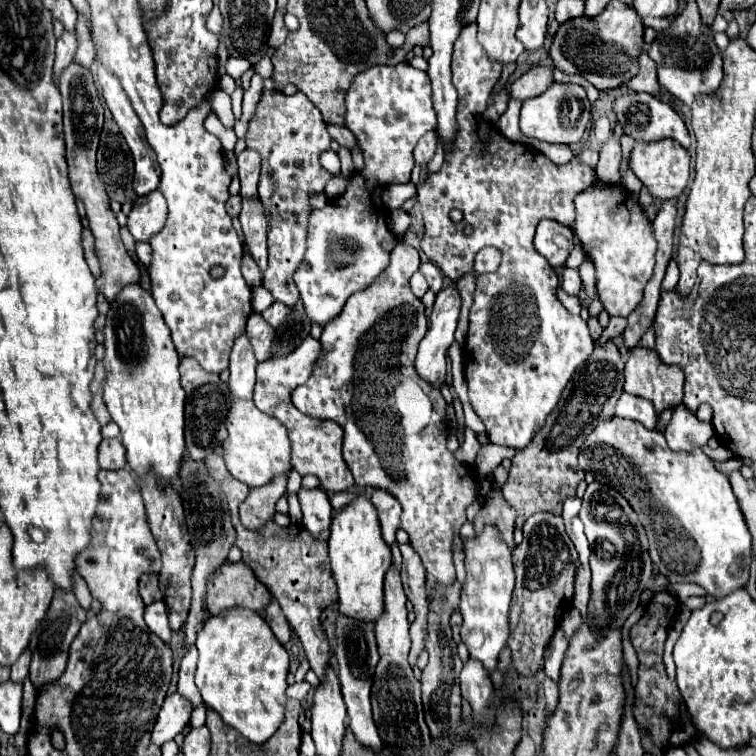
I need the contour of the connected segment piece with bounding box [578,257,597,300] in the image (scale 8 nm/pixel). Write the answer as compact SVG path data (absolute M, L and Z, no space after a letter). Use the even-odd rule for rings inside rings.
M585 257L583 263L578 269L582 284L584 285L587 295L592 300L597 294L596 290L596 276L594 264Z

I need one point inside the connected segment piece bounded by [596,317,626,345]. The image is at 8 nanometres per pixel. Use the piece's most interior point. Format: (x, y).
(617, 325)

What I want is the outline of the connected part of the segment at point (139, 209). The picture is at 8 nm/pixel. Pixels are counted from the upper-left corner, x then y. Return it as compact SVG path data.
M156 189L144 197L138 197L130 215L128 231L136 241L150 241L166 223L166 201Z

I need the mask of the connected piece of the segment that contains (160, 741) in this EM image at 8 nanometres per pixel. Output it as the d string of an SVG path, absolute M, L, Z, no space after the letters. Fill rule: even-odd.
M178 693L168 695L154 725L152 743L162 747L164 743L172 741L188 725L190 713L192 713L192 705L186 699L182 699Z

